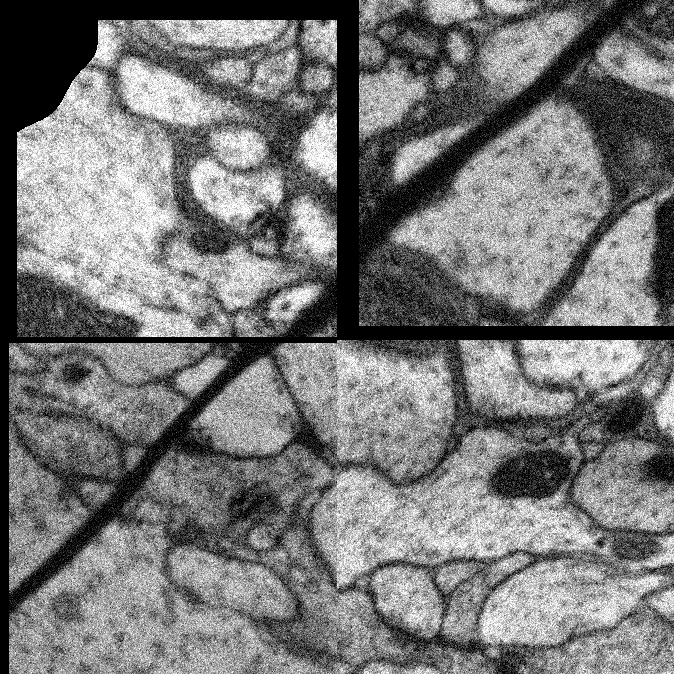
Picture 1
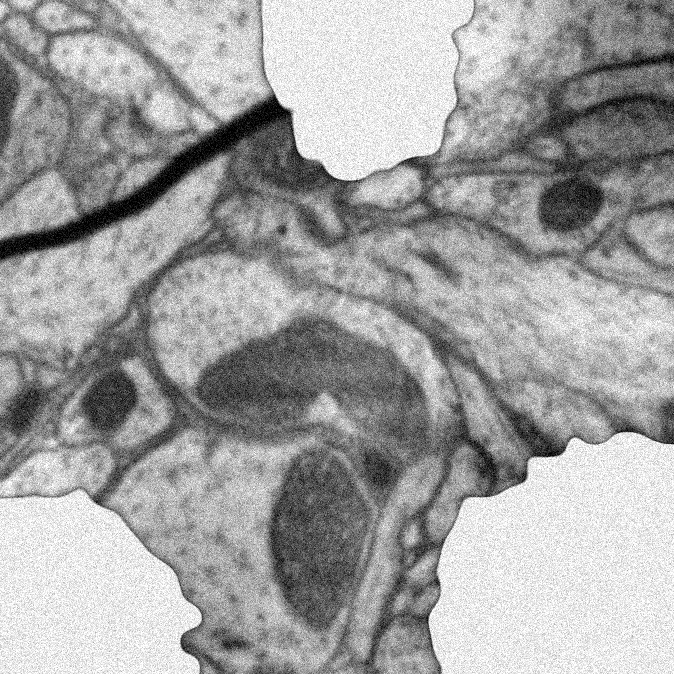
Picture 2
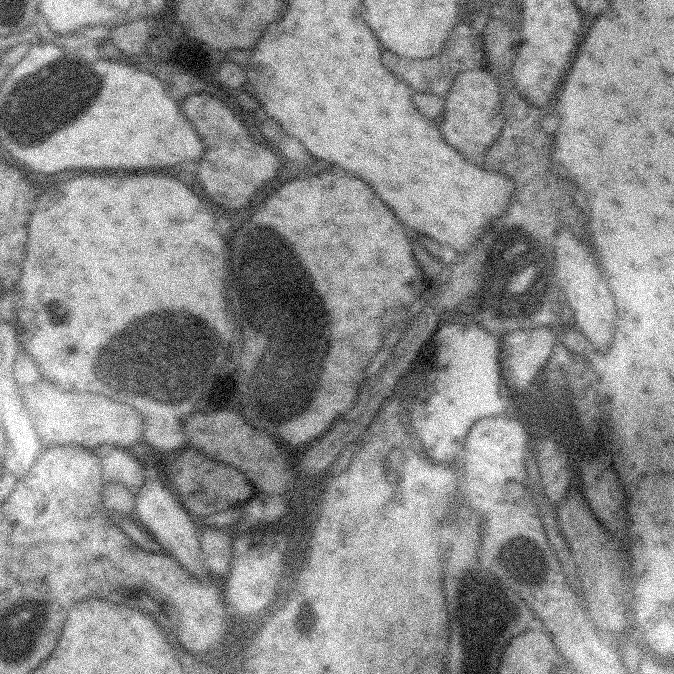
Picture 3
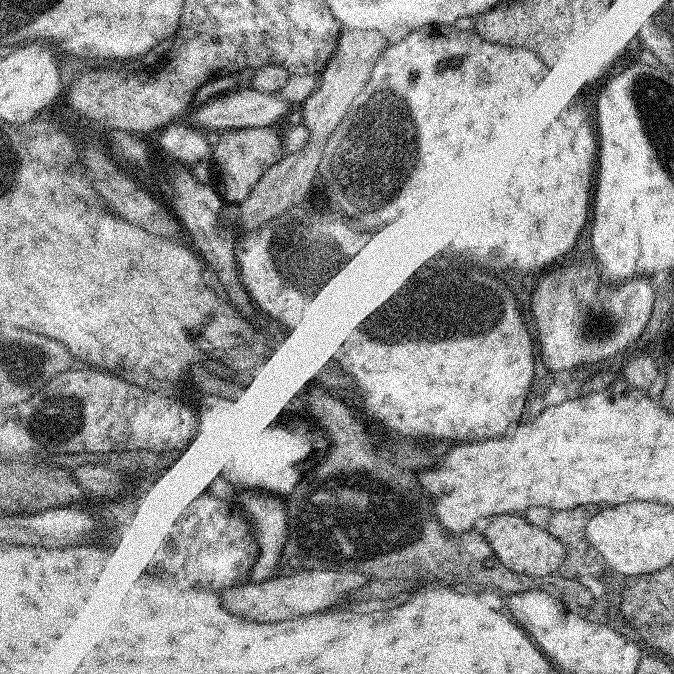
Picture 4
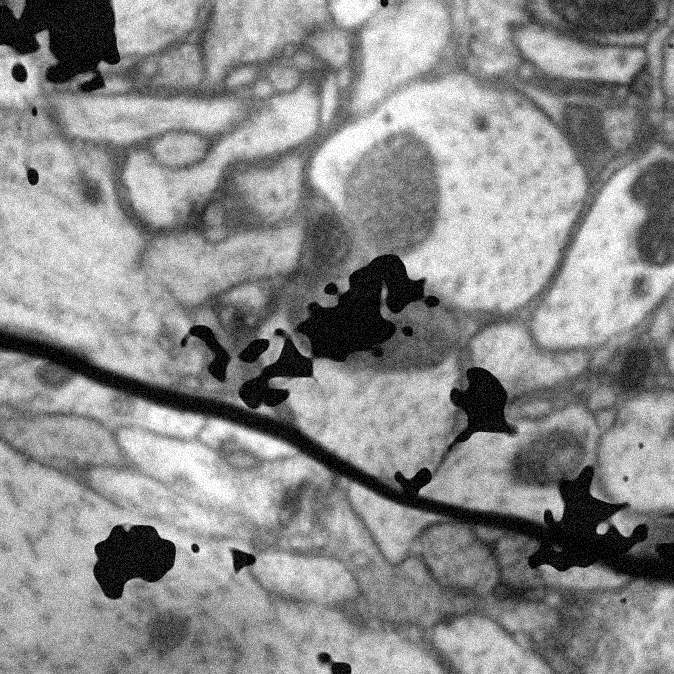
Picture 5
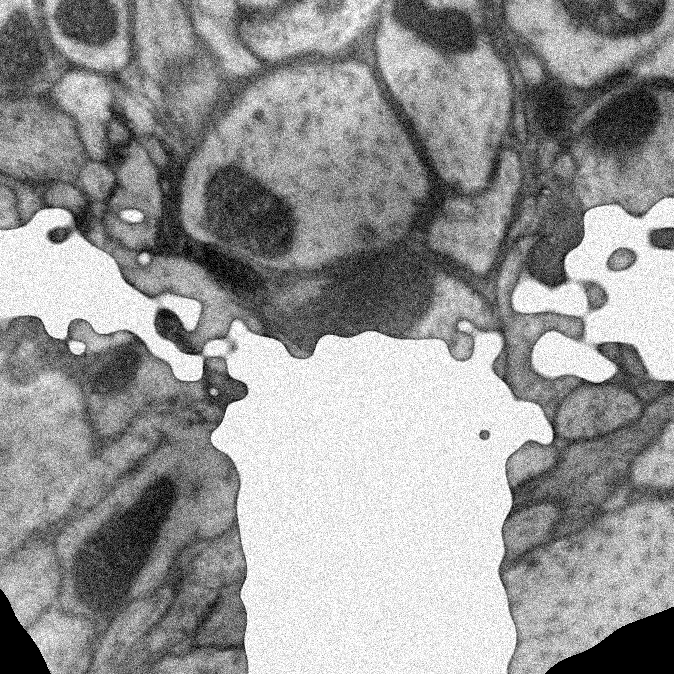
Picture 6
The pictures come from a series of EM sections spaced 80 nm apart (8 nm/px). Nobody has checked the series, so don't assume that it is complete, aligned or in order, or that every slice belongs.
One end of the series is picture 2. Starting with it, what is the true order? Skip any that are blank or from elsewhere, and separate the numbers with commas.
2, 4, 3, 5, 1, 6

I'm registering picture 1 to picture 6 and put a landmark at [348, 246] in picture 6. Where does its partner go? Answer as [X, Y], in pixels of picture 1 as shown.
[430, 257]

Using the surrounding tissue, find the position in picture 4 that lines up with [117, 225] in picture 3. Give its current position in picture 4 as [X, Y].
[536, 169]

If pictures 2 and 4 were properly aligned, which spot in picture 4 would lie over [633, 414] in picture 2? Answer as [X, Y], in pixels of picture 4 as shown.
[48, 189]

